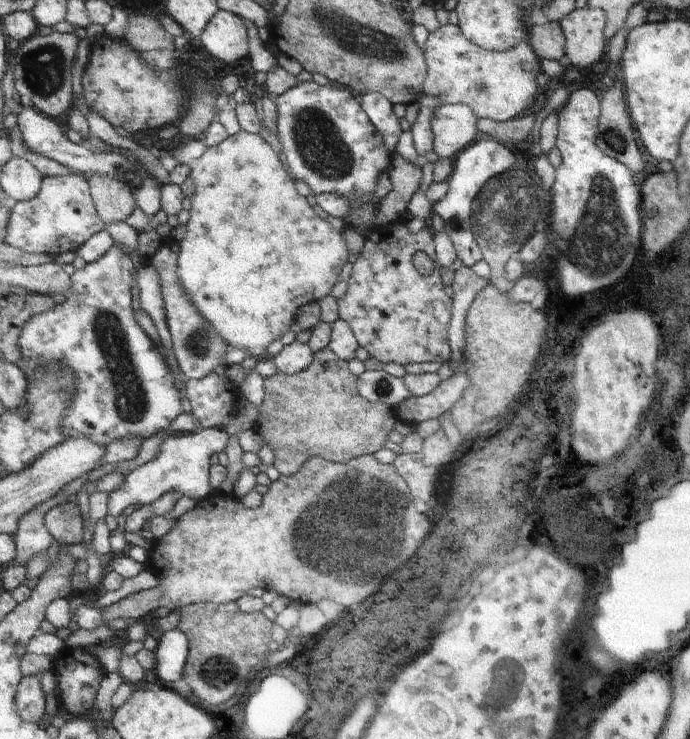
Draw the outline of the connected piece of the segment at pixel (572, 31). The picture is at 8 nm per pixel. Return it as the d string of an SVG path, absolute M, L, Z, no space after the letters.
M573 9L559 22L565 39L565 56L573 68L591 66L603 52L605 16L599 9Z

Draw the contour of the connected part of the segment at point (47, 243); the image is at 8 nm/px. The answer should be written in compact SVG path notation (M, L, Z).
M74 172L67 176L45 177L37 198L16 204L8 225L6 242L27 253L57 257L65 252L78 252L89 238L106 229L106 223L96 210L88 180L81 173Z

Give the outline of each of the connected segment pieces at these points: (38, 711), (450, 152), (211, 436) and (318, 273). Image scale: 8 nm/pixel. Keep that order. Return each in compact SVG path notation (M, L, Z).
M41 674L34 676L25 676L18 687L16 697L16 710L19 717L29 723L38 723L45 709L45 692L41 686Z
M456 103L446 104L435 112L432 121L434 153L439 158L454 159L460 151L475 142L479 134L479 116L471 106Z
M223 428L203 429L201 432L193 434L177 434L177 436L163 440L161 450L155 460L137 467L125 477L125 482L119 488L107 493L107 514L115 517L121 516L127 506L149 505L155 500L163 498L171 490L177 490L183 496L193 498L197 504L202 503L202 500L209 498L209 494L214 490L211 480L209 480L211 478L209 467L213 463L212 458L227 448L230 438L231 436Z
M240 131L237 135L230 136L217 147L206 148L203 157L191 168L191 176L195 180L196 192L190 200L192 204L189 211L190 219L186 224L186 235L180 242L181 255L178 259L177 273L179 279L184 292L190 302L197 308L197 311L231 347L235 346L243 349L258 359L266 357L269 344L273 344L275 340L280 341L287 332L292 330L297 312L303 306L315 303L333 292L333 286L341 281L341 268L343 268L343 264L347 263L347 256L349 256L349 250L345 246L345 240L343 240L341 232L335 230L323 218L319 218L315 214L315 210L307 204L306 198L299 195L289 169L281 164L281 160L277 155L269 142L265 142L259 135L253 135L246 131Z

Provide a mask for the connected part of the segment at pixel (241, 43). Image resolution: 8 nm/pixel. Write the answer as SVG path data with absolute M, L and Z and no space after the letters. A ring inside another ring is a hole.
M220 9L200 38L207 53L225 63L234 63L250 55L243 18L230 11Z

